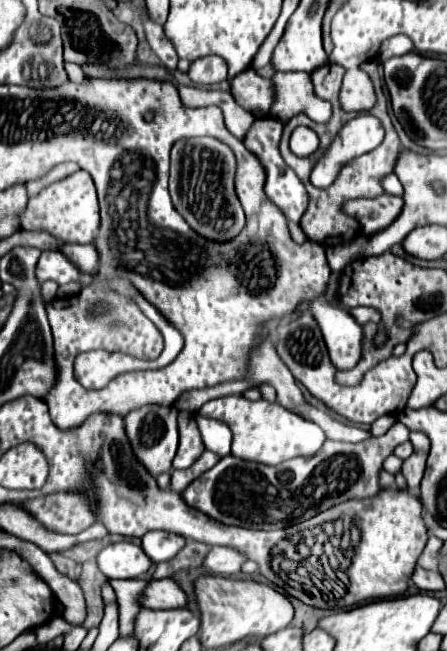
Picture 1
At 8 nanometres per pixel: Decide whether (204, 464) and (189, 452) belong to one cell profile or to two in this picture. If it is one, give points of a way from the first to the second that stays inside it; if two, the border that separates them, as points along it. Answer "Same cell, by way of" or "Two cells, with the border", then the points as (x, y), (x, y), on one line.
Two cells, with the border (173, 470), (188, 469), (188, 467), (191, 467), (199, 458), (201, 458), (201, 456), (204, 454), (204, 451), (206, 450)

